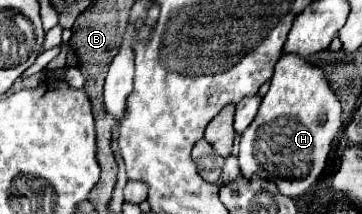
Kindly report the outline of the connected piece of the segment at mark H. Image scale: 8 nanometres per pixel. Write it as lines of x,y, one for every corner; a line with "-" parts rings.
283,55
275,65
269,91
261,101
257,117
241,135
241,175
259,175
275,181
279,191
289,197
303,195
323,173
331,143
341,129
341,103
333,93
323,69
307,63
301,57

